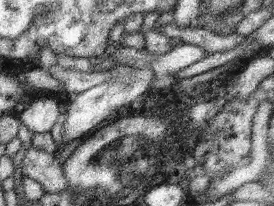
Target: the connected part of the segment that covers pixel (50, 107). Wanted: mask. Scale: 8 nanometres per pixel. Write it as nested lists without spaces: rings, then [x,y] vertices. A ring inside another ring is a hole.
[[[33,90],[30,105],[22,113],[17,114],[18,118],[33,133],[49,132],[49,129],[59,121],[61,117],[61,105],[57,99],[53,99],[51,95],[36,94],[40,90]]]

